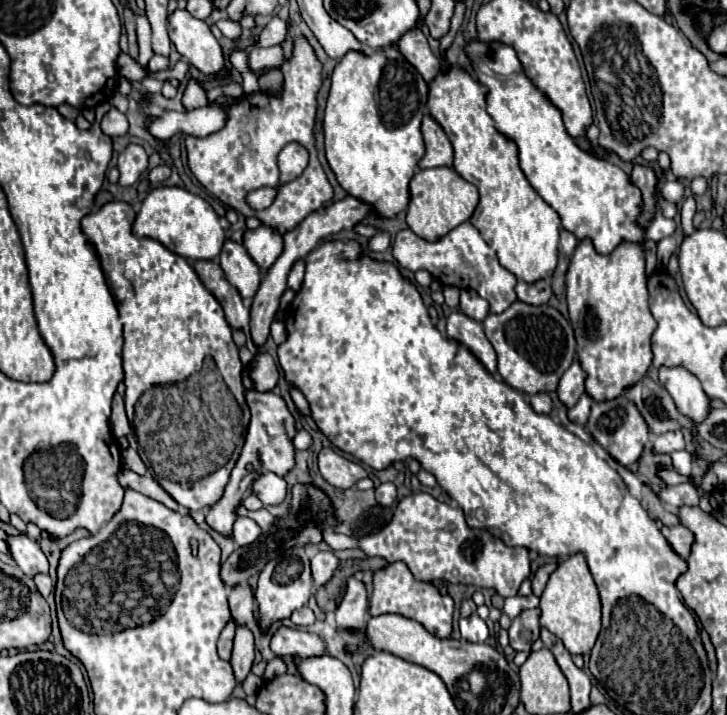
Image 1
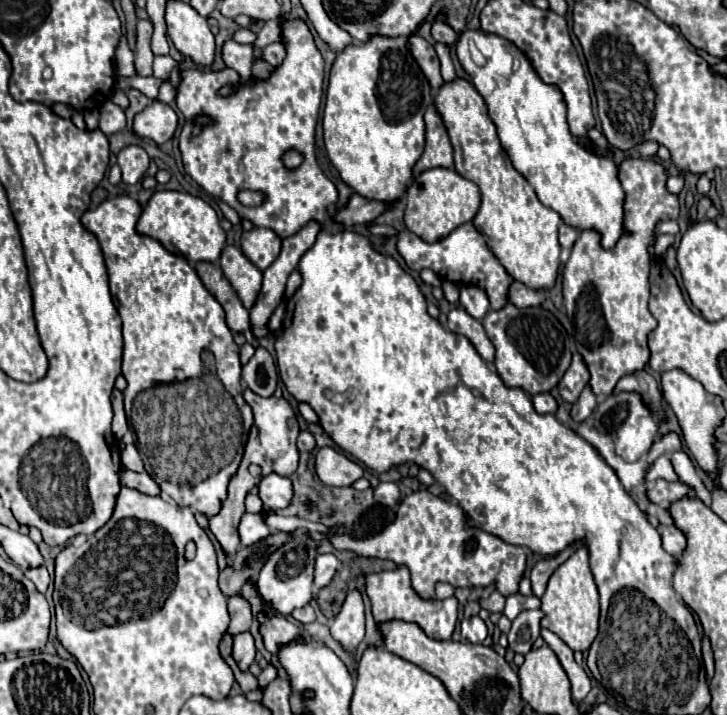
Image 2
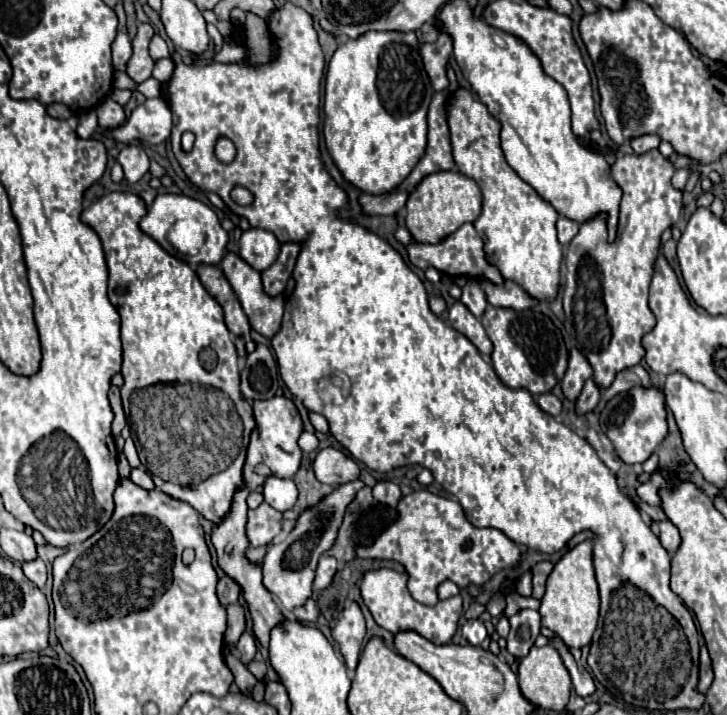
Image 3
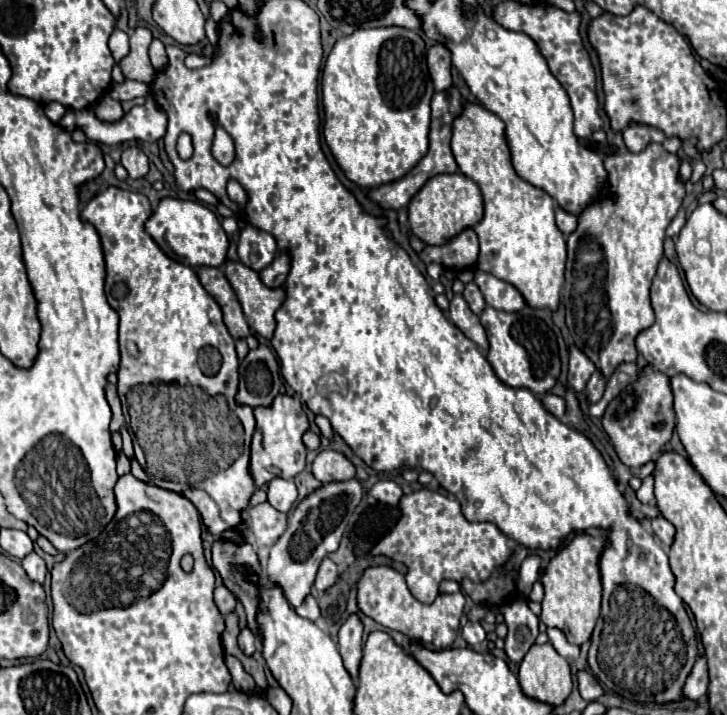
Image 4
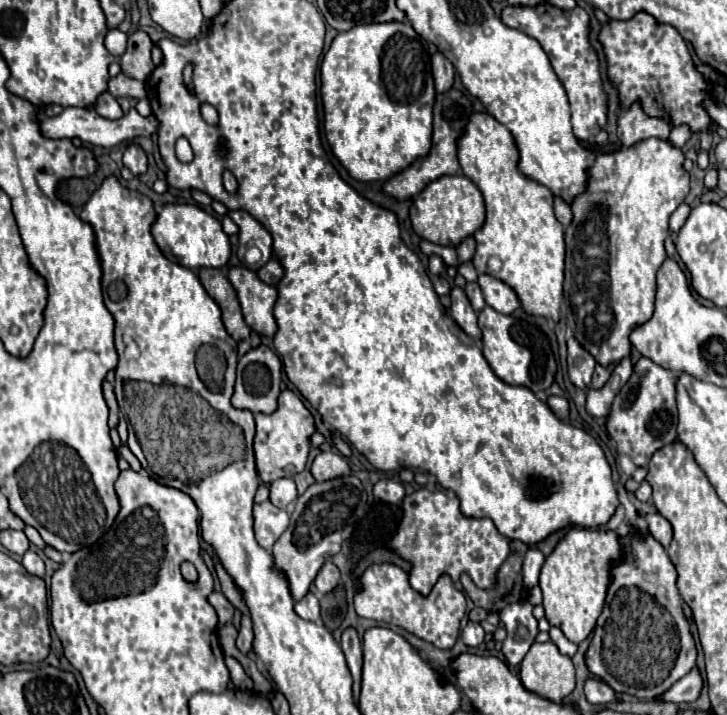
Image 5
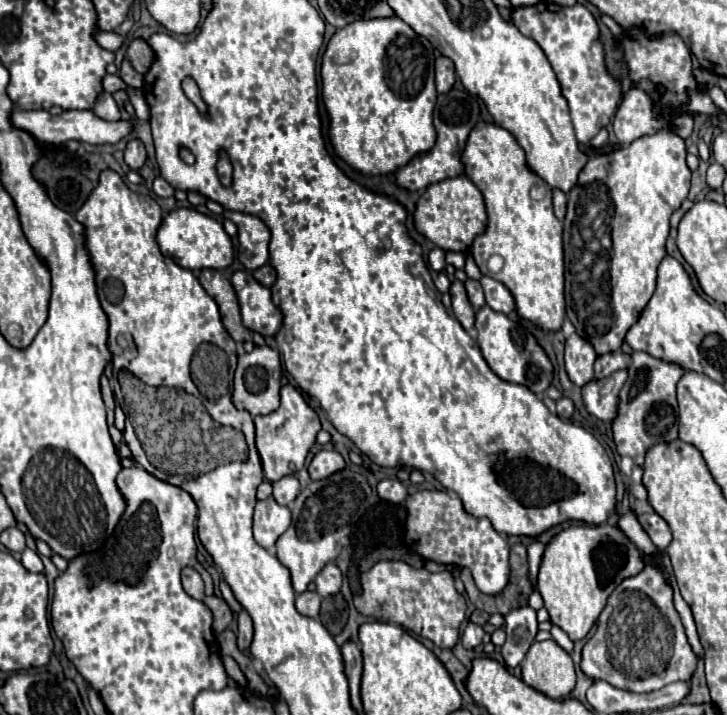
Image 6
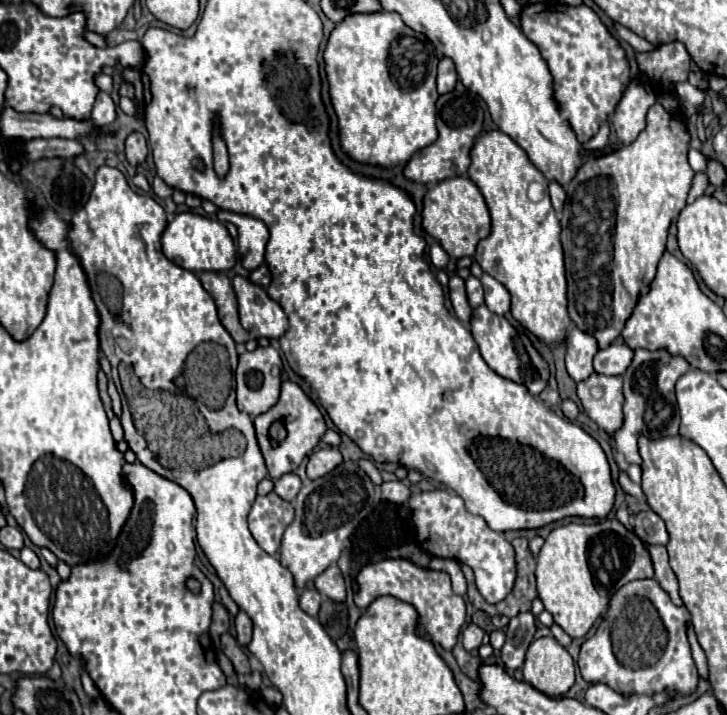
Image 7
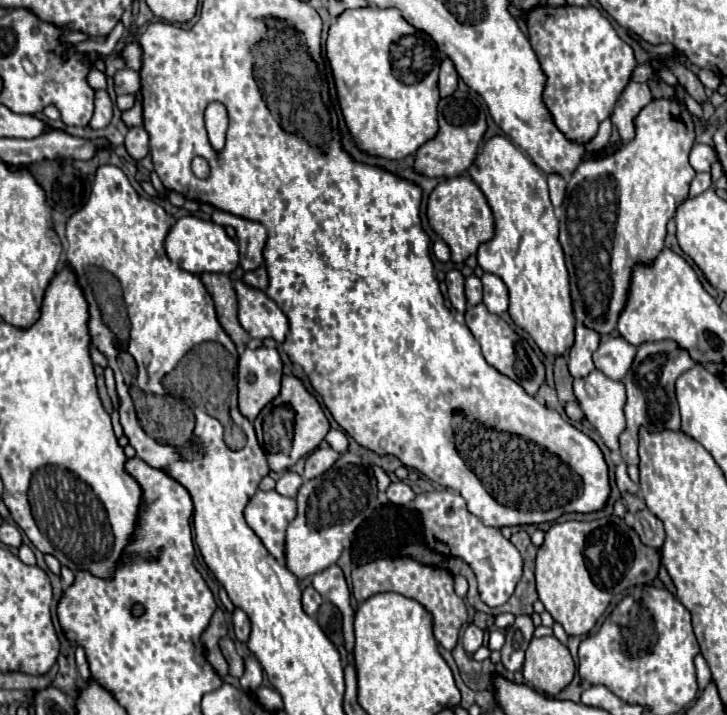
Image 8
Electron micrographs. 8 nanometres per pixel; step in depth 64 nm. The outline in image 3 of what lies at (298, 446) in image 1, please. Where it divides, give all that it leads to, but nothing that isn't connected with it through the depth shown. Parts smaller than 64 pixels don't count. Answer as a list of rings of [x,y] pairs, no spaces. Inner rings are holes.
[[[303,431],[298,440],[298,444],[304,453],[309,453],[318,448],[319,440],[312,432]]]

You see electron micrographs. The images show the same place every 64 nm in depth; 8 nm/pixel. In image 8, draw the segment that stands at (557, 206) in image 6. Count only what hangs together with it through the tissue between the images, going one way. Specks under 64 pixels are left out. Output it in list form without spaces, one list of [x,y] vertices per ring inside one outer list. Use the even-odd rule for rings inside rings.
[[[550,174],[548,176],[548,188],[550,188],[550,200],[554,206],[560,206],[564,200],[564,190],[566,190],[566,180],[560,174]]]

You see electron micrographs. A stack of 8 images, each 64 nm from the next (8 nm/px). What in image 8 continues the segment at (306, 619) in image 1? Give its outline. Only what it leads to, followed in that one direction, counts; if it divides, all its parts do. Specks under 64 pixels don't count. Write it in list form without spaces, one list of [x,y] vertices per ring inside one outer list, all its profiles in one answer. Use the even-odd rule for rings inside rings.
[[[308,586],[302,592],[302,608],[304,608],[304,612],[314,618],[316,612],[318,612],[318,608],[320,608],[320,604],[322,604],[322,596],[312,586]]]

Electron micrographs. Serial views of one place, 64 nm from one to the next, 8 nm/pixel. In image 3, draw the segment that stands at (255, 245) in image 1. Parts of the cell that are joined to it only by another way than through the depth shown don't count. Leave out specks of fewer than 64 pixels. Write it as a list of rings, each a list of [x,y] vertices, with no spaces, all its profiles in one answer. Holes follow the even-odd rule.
[[[250,228],[240,238],[240,258],[244,258],[254,270],[266,270],[278,258],[280,244],[272,232]]]

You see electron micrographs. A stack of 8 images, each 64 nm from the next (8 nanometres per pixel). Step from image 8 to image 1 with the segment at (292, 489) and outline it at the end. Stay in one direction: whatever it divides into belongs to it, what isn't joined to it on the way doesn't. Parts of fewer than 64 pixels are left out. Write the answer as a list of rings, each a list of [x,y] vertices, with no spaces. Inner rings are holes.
[[[262,474],[254,482],[252,490],[264,502],[264,506],[278,506],[286,498],[286,480],[276,474]]]

